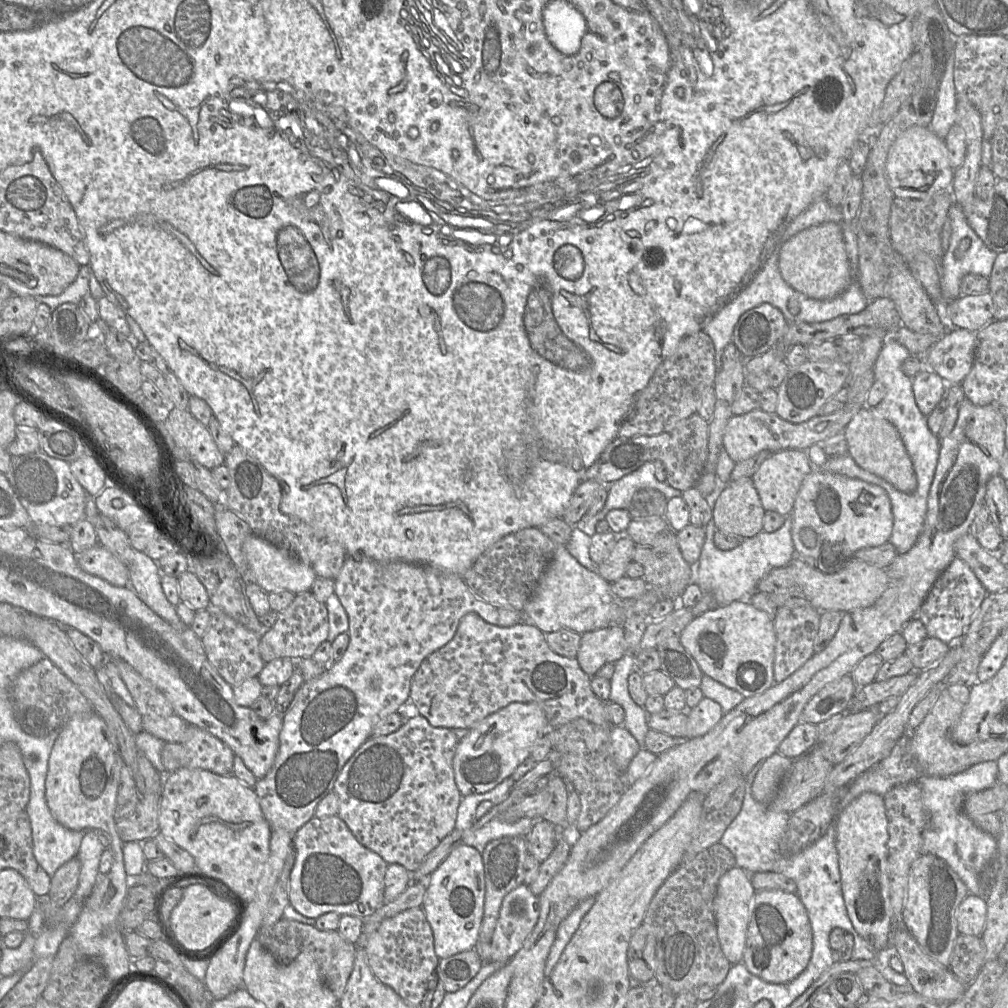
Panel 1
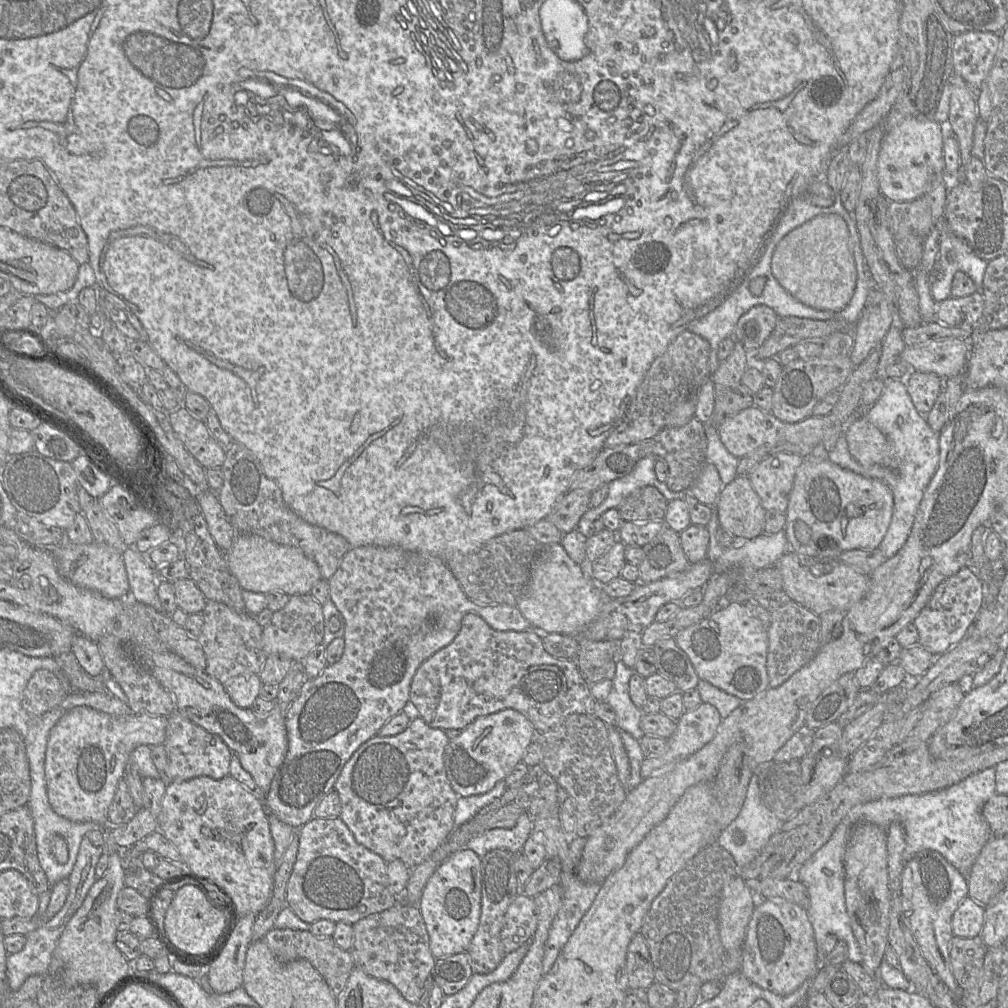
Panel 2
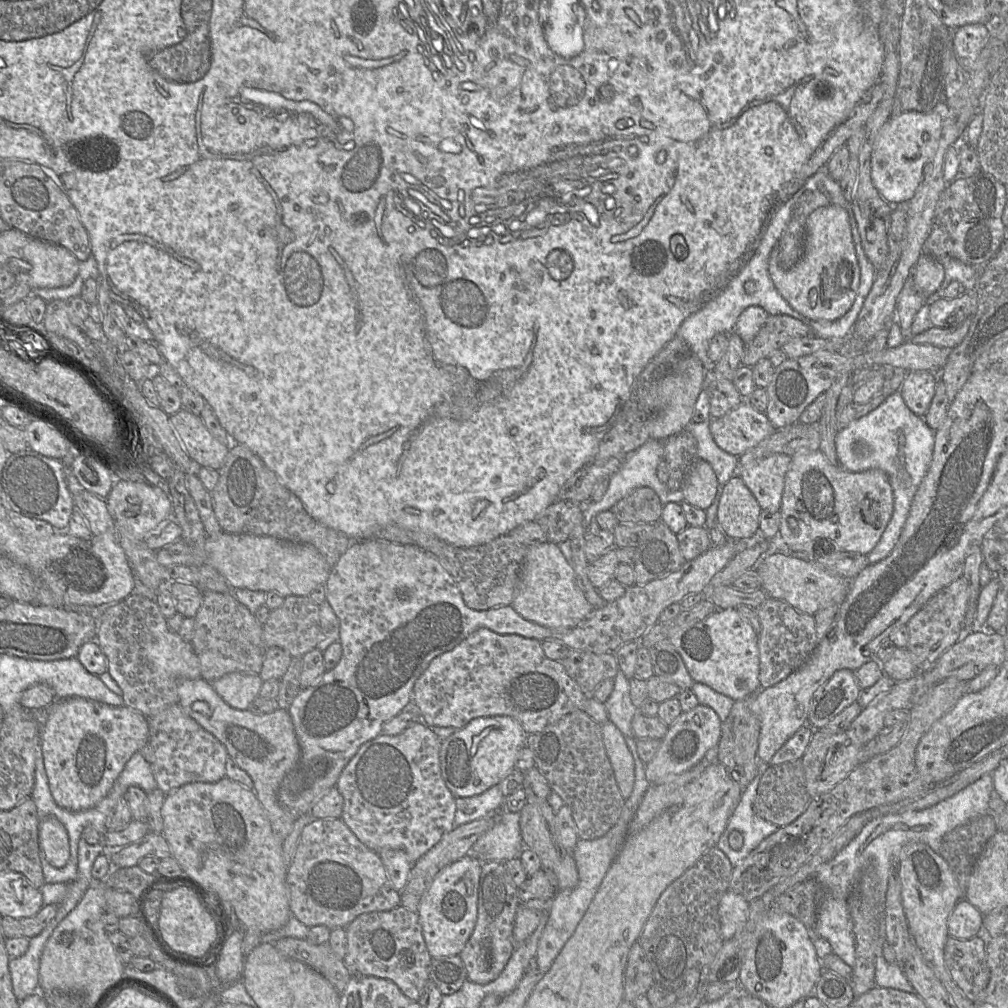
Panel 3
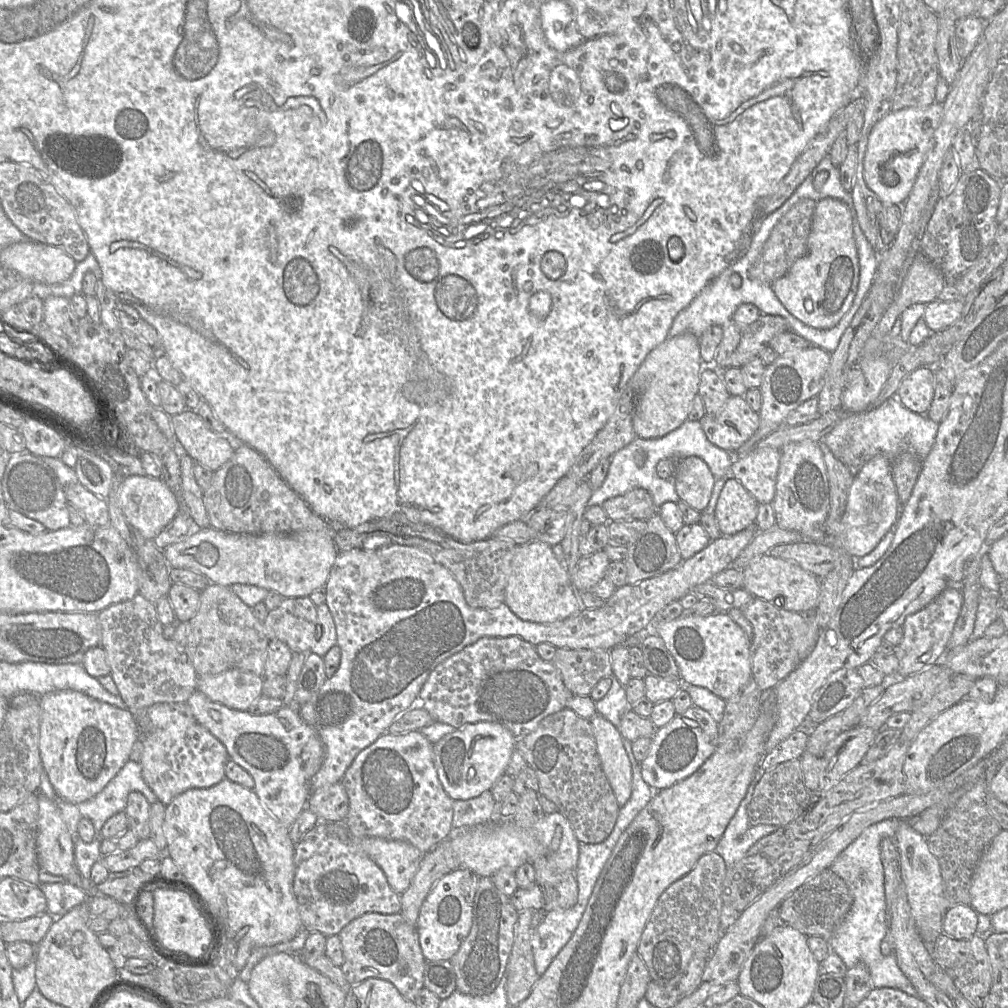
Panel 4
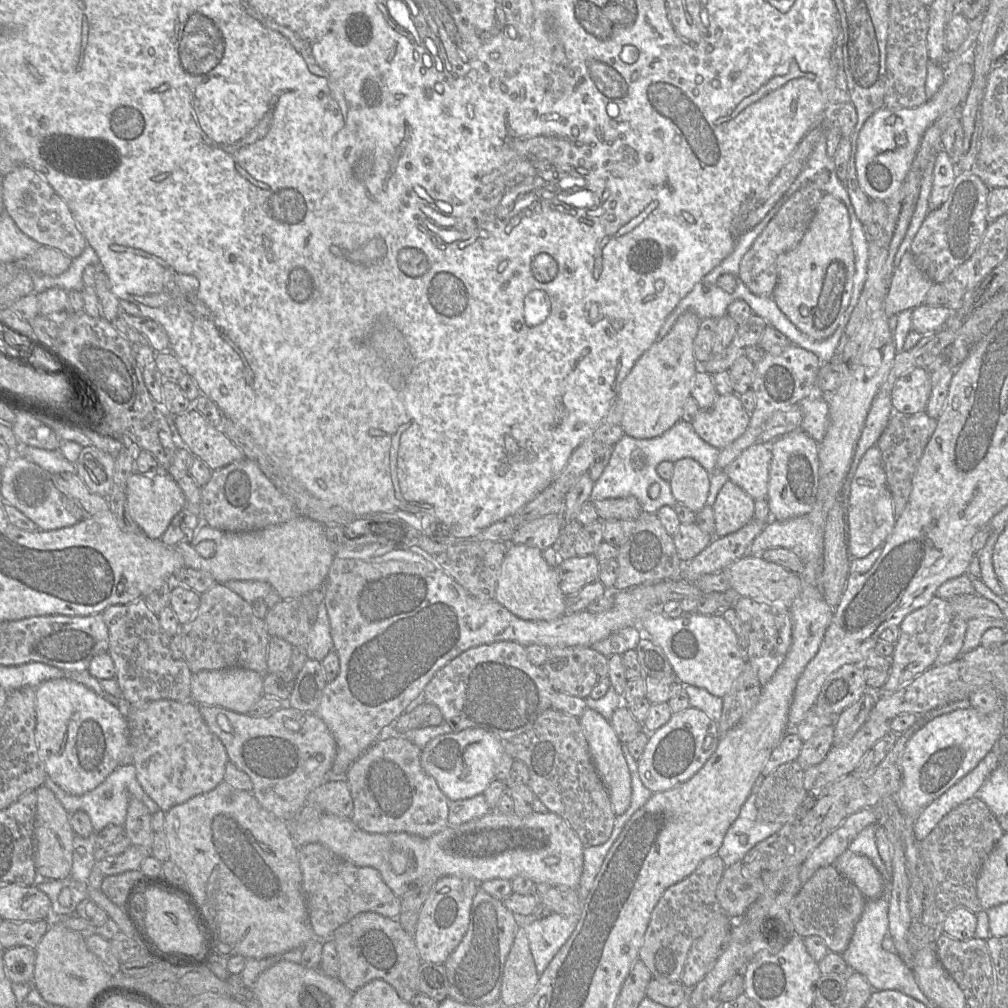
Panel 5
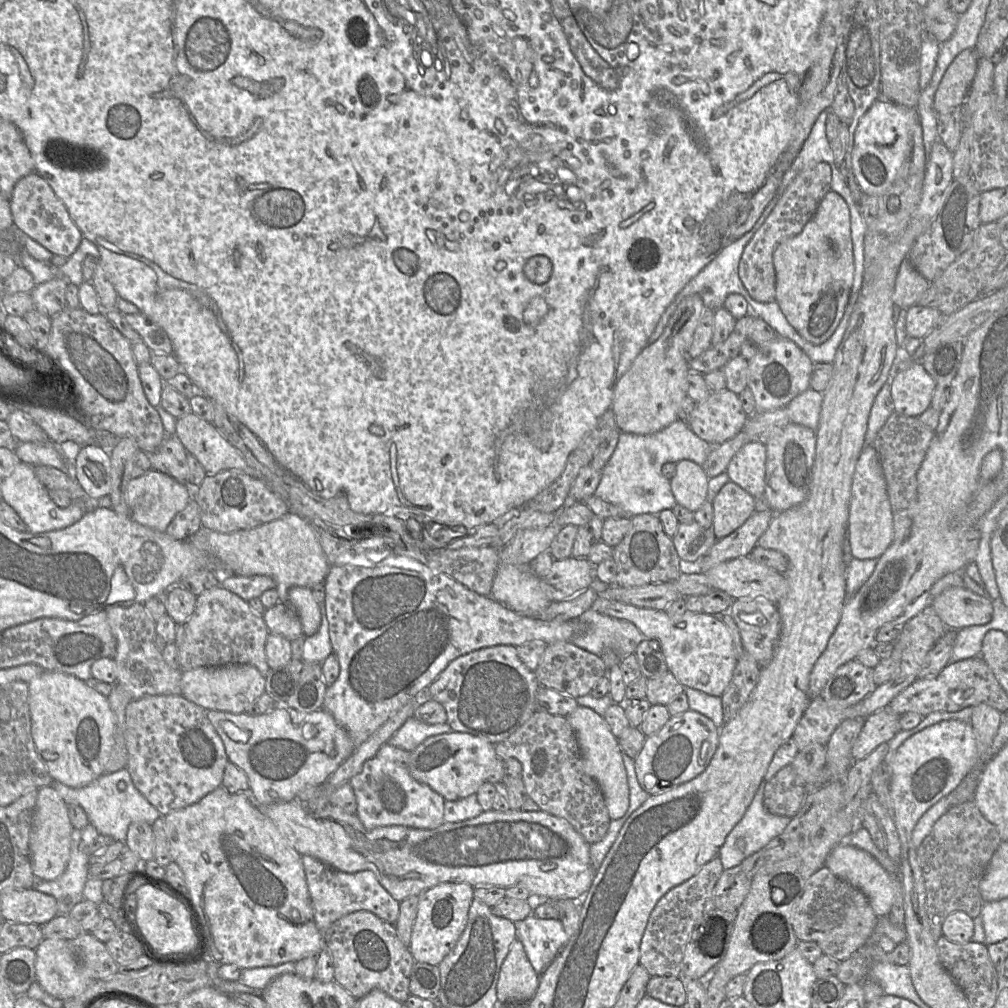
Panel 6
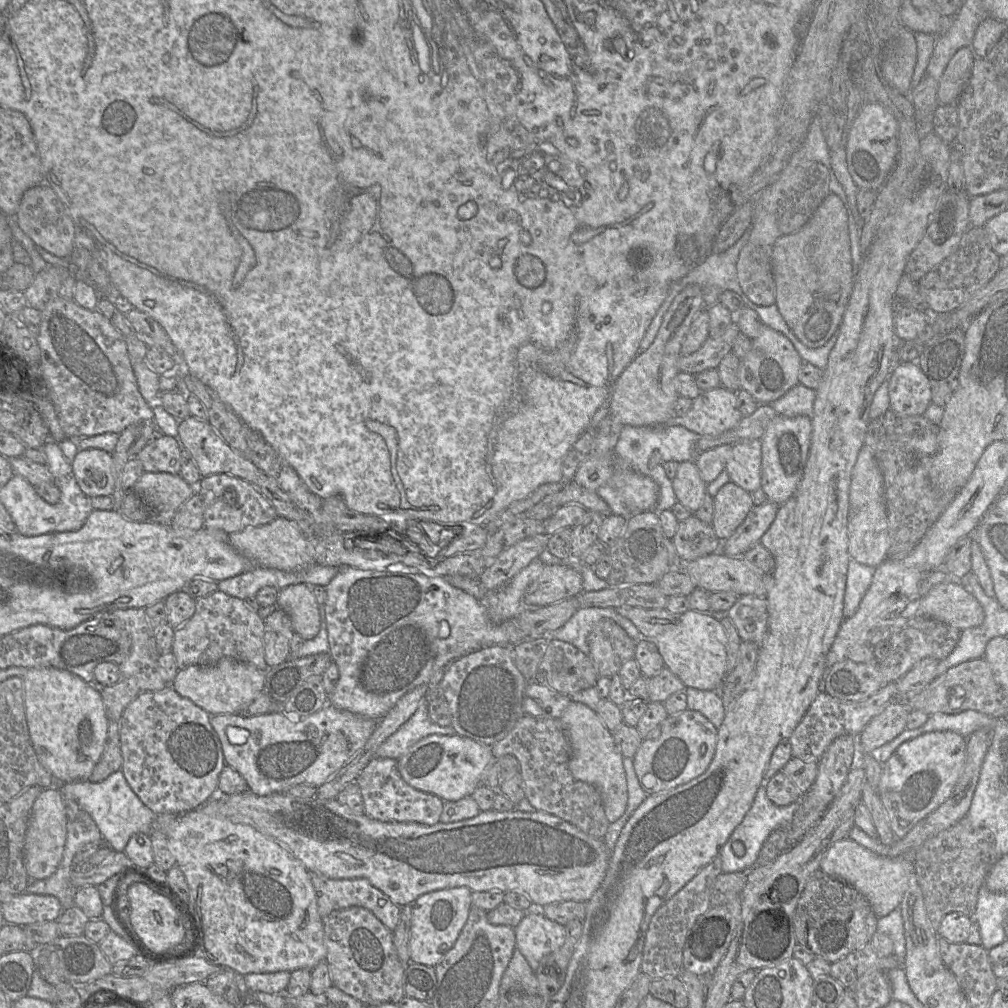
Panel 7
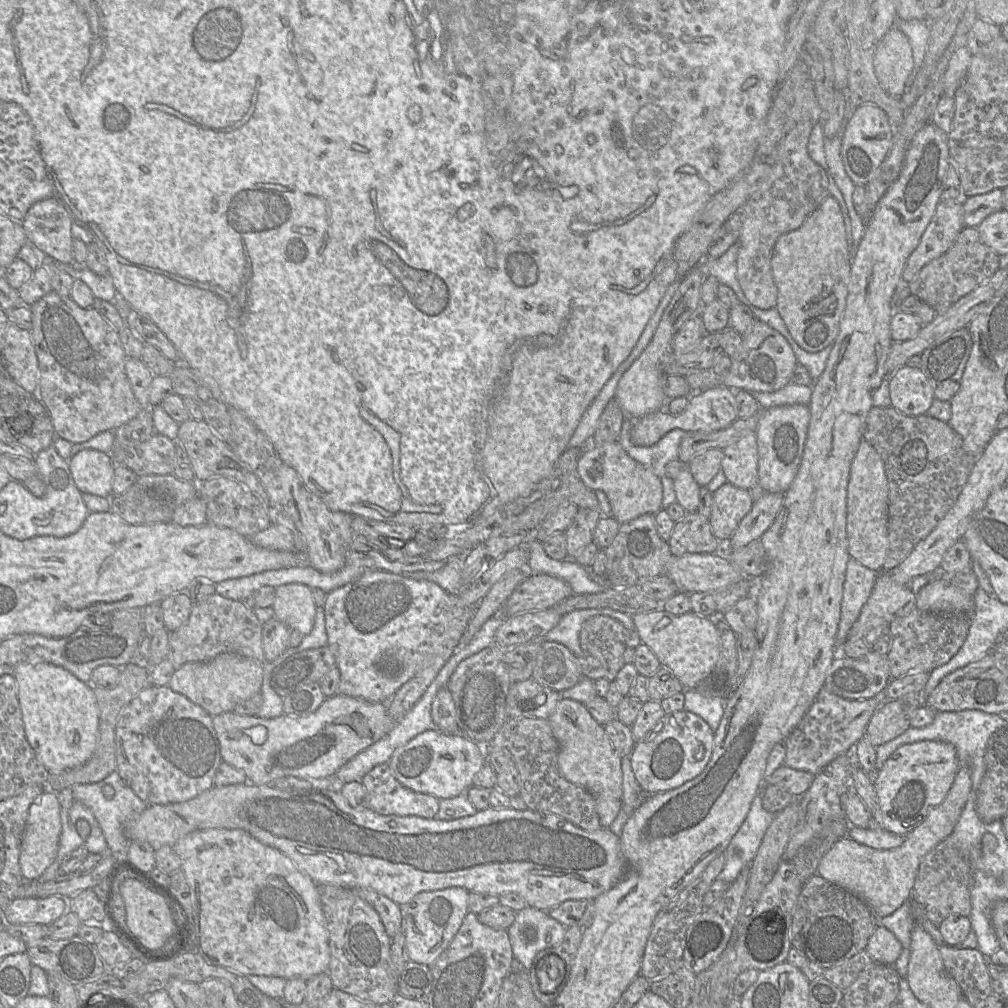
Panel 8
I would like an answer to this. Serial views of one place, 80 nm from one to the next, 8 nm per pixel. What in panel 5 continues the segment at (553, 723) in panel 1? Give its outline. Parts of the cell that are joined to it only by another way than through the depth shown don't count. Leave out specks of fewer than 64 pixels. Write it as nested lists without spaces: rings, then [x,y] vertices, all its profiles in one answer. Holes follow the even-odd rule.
[[[503,641],[471,648],[454,658],[427,684],[422,699],[439,708],[452,732],[479,728],[504,742],[529,730],[537,717],[551,708],[551,696],[554,691],[544,670],[529,661],[524,646],[512,641]]]

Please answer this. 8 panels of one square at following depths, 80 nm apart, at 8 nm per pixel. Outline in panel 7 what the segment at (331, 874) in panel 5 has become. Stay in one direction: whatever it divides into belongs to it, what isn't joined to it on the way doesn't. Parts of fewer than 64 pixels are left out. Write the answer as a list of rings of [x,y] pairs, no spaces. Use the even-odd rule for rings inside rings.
[[[310,872],[310,878],[317,898],[318,913],[322,919],[335,910],[356,906],[372,912],[391,932],[396,928],[401,907],[394,904],[385,893],[374,887],[367,879],[330,879],[316,872]]]

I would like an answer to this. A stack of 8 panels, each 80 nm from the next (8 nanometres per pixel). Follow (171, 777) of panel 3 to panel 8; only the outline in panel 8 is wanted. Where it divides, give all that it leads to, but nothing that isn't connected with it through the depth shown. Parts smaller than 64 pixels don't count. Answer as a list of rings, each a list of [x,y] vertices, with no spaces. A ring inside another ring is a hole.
[[[149,685],[120,712],[115,730],[116,770],[123,781],[147,805],[189,801],[214,787],[214,776],[222,762],[212,716],[168,685]]]

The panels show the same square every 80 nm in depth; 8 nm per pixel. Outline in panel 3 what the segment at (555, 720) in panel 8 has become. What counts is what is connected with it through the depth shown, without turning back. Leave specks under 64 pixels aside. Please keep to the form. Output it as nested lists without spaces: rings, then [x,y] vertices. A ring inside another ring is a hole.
[[[611,721],[601,724],[602,738],[607,757],[612,766],[616,783],[624,799],[634,785],[634,761],[623,734]]]

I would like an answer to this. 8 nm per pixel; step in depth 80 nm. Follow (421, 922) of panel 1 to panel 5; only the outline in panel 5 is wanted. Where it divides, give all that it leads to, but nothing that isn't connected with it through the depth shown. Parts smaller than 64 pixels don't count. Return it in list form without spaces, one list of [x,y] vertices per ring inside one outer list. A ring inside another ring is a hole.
[[[362,912],[339,926],[330,937],[339,961],[337,979],[355,992],[369,981],[381,979],[390,984],[398,996],[411,1002],[418,992],[418,972],[421,964],[413,935],[405,931],[398,919],[375,912]]]

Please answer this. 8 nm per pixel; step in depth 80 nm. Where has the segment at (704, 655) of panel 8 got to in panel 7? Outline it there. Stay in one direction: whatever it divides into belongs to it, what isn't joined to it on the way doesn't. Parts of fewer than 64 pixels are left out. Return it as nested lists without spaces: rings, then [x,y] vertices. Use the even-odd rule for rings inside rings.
[[[623,606],[616,611],[631,620],[645,640],[652,641],[663,658],[665,666],[686,687],[718,691],[726,677],[727,635],[721,622],[711,612],[689,609],[683,614],[672,614],[666,608],[643,609]]]

